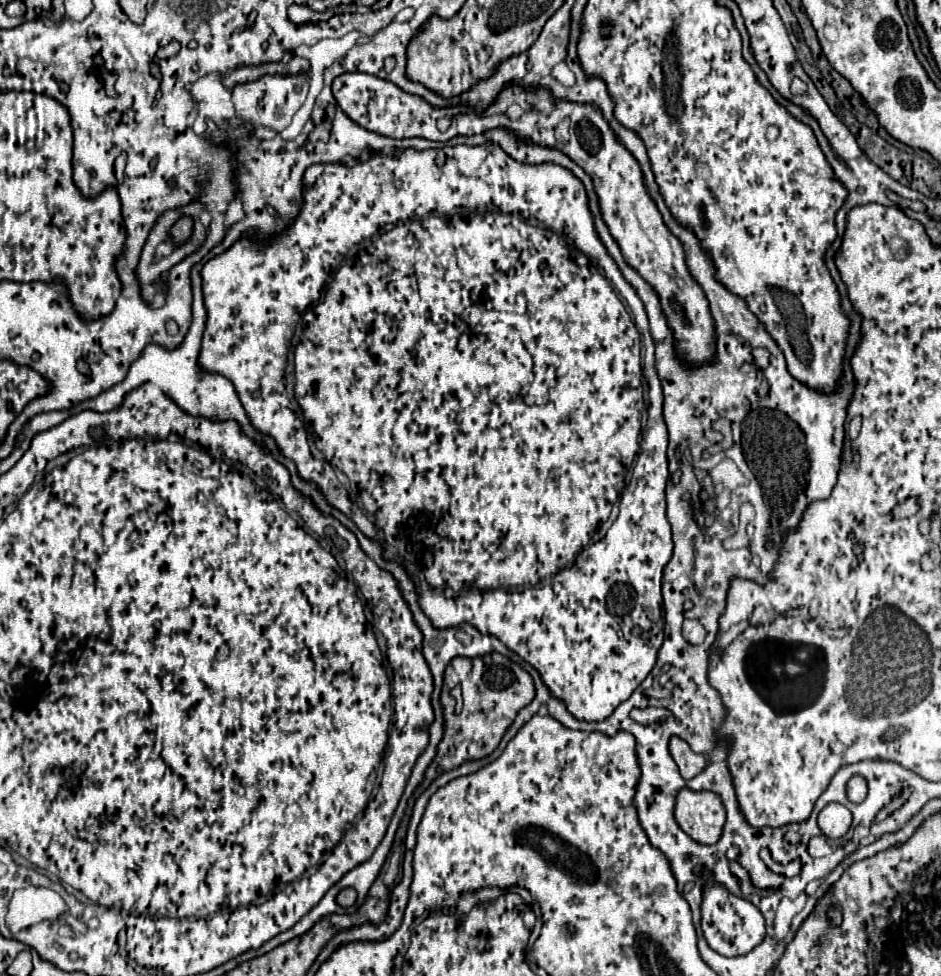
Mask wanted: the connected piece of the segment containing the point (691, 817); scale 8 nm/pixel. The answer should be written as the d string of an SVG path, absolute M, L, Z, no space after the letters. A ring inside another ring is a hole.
M682 788L676 800L676 822L700 844L716 844L726 812L718 794Z

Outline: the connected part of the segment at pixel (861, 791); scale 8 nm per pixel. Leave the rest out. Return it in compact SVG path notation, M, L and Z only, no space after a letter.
M852 776L848 780L848 784L846 784L846 794L848 794L850 802L856 802L856 804L862 802L866 798L866 794L868 794L866 780L862 776Z

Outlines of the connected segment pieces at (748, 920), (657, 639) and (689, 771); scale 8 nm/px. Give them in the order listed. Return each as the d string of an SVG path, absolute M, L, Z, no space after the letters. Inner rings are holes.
M702 868L700 872L696 872L696 876L706 880L706 884L702 886L700 910L702 910L702 932L704 932L704 938L706 938L708 946L722 956L748 954L766 936L766 924L764 924L762 912L750 900L738 898L738 896L730 894L726 886L722 886L718 882L712 882L710 880L712 872L708 868Z
M482 144L482 146L454 146L454 148L442 148L442 150L424 150L424 152L416 152L416 150L414 150L414 148L408 148L408 150L404 150L404 152L402 152L402 154L400 154L400 156L382 156L382 154L376 154L376 156L372 156L372 158L370 158L370 160L366 160L366 162L360 162L360 164L356 164L356 166L352 166L352 168L350 168L350 166L346 166L346 164L314 164L314 166L310 166L310 168L308 168L308 170L306 170L306 174L304 174L304 200L306 200L306 204L304 204L304 208L302 208L302 210L300 210L300 216L298 216L298 218L296 218L296 222L294 222L294 224L292 224L292 226L290 226L290 230L288 230L288 232L284 232L284 234L280 234L280 236L276 236L276 238L274 238L274 242L272 242L272 244L270 244L270 242L268 242L268 244L256 244L256 242L254 242L254 240L250 240L250 238L244 238L244 240L238 240L238 242L236 242L236 244L234 244L234 246L232 246L232 248L230 248L230 250L226 250L226 252L224 252L224 254L222 254L222 256L216 256L216 258L214 258L214 260L210 260L210 262L208 262L208 264L206 264L206 266L204 266L204 270L202 270L202 280L204 280L204 304L206 304L206 310L208 310L208 320L206 320L206 330L204 330L204 340L202 340L202 352L200 352L200 366L202 366L202 368L204 368L204 370L208 370L208 372L212 372L212 364L216 364L216 356L220 356L220 348L224 348L224 344L234 344L234 370L232 370L232 372L234 372L234 382L232 382L232 384L234 384L234 388L236 388L236 392L238 392L238 396L240 396L240 400L242 400L242 406L244 406L244 410L246 410L246 412L248 412L248 416L250 416L250 420L252 420L252 424L254 424L254 428L258 428L258 430L260 430L260 432L268 432L268 434L270 434L270 436L272 436L272 438L274 438L274 440L276 440L276 442L278 442L278 446L280 446L280 450L282 450L282 454L284 454L284 456L286 456L286 458L290 458L290 460L294 460L294 462L296 462L296 466L298 466L298 474L300 474L300 476L302 476L302 478L304 478L304 480L312 480L312 482L316 482L316 484L318 484L318 486L320 486L320 490L322 490L322 492L324 492L324 496L328 496L328 502L330 502L330 504L332 504L332 506L334 506L334 508L338 508L338 510L340 510L340 512L348 512L348 518L352 518L352 520L354 520L354 522L356 522L356 526L358 526L358 528L360 528L360 530L362 530L362 532L364 532L364 534L368 534L368 532L372 532L372 538L376 538L376 536L378 536L378 534L380 534L380 530L382 530L382 532L384 532L384 536L386 536L386 546L384 546L384 548L386 548L386 554L388 554L388 558L390 558L390 548L388 548L388 544L392 544L392 546L394 546L394 548L396 548L396 550L398 550L398 556L400 556L400 558L402 558L402 560L400 560L400 562L404 562L404 566L406 566L406 568L412 568L412 570L414 570L414 572L410 572L410 576L414 576L414 578L416 578L416 574L418 574L418 570L416 570L416 566L418 566L418 568L422 568L422 570L424 570L424 574L426 574L426 580L428 580L428 582L430 582L430 586L434 586L434 588L450 588L450 590L454 590L454 592L462 592L462 588L472 588L472 590L474 590L474 592L476 592L476 594L470 594L470 624L474 624L474 626L476 626L476 628L480 628L480 632L488 632L488 634L492 634L492 636L496 636L496 638L500 638L500 642L502 642L502 644L504 644L504 646L508 646L508 648L510 648L510 650L512 650L512 652L516 652L516 654L518 654L518 656L520 656L520 658L522 658L522 660L526 660L526 662L528 662L528 664L532 664L532 666L534 666L534 668L536 668L536 670L538 670L538 672L540 672L540 676L542 676L542 680L544 680L544 684L546 684L546 686L548 686L548 688L550 688L550 692L552 692L552 696L556 696L556 698L560 698L560 700L564 700L564 702L566 702L566 706L568 706L568 710L570 710L570 712L572 712L572 716L574 716L574 718L578 718L578 720L586 720L586 722L600 722L600 720L606 720L606 718L608 718L608 716L610 716L610 714L612 714L612 712L614 712L614 710L616 710L616 706L620 706L620 704L622 704L622 702L624 702L624 700L628 700L628 698L630 698L630 694L632 694L632 692L634 692L634 690L636 690L636 688L638 688L638 686L640 686L640 682L642 682L642 680L644 680L644 678L646 678L646 676L648 676L648 674L650 674L650 670L652 670L652 666L654 666L654 664L656 664L656 654L658 654L658 650L660 650L660 646L662 646L662 640L664 640L664 620L662 620L662 592L660 592L660 584L662 584L662 570L664 570L664 566L666 566L666 564L668 564L668 560L670 560L670 558L672 558L672 530L670 530L670 522L668 522L668 518L666 518L666 498L664 498L664 488L666 488L666 484L667 484L667 481L668 481L668 477L669 477L669 475L670 475L670 473L669 473L669 470L668 470L668 460L667 460L667 455L666 455L666 451L667 451L667 448L668 448L668 432L666 432L666 430L664 430L664 418L662 418L662 407L663 407L663 393L662 393L662 388L660 388L660 380L658 380L658 376L656 376L656 370L654 370L654 342L652 342L652 336L650 336L650 328L648 328L648 316L646 316L646 310L644 310L644 304L642 304L642 300L640 300L640 298L638 298L638 296L636 296L636 290L634 290L634 288L632 288L632 286L630 286L630 284L628 284L628 282L626 282L626 280L624 280L624 276L622 276L622 274L620 274L620 270L618 270L618 268L616 268L616 264L614 264L614 260L612 260L612 258L610 258L610 256L608 256L608 252L606 252L606 248L604 248L604 244L602 244L602 242L600 242L600 238L598 238L598 236L596 236L596 230L594 230L594 224L592 224L592 214L590 214L590 212L588 212L588 198L586 198L586 192L584 192L584 186L582 186L582 184L580 184L580 180L576 180L576 176L572 176L572 172L568 172L568 170L566 170L566 168L556 168L556 164L540 164L540 168L532 168L532 164L516 164L516 160L512 160L512 158L510 158L510 156L504 156L504 150L502 150L502 148L496 148L496 144ZM396 180L400 180L400 182L402 182L402 186L396 186ZM364 242L366 242L366 248L364 248L364 250L366 250L366 254L352 254L352 248L354 248L354 246L360 246L360 244L364 244ZM618 294L620 294L620 296L622 296L622 298L624 298L624 300L626 300L626 304L628 304L628 306L630 306L630 308L632 308L632 312L634 312L634 322L632 322L632 320L630 320L630 316L628 316L628 312L626 312L626 306L624 306L624 304L622 304L622 300L620 300L620 296L618 296ZM300 312L302 312L302 314L304 314L304 312L306 312L306 314L304 314L304 322L306 322L306 328L304 328L304 334L302 334L302 338L300 338L300 344L298 344L298 348L296 348L296 356L294 356L294 364L296 364L296 398L298 398L298 404L300 404L300 410L302 410L302 416L304 416L304 420L306 420L306 424L308 424L308 426L310 426L310 430L312 430L312 432L314 432L314 434L316 434L316 444L318 444L318 448L320 448L320 452L322 452L322 454L324 454L324 458L326 458L326 460L328 460L328 462L332 462L332 464L334 464L334 466L338 466L338 468L340 468L340 470L342 470L342 472L344 472L344 474L346 474L346 476L348 476L348 478L350 478L350 484L352 484L352 488L354 488L354 490L356 490L356 492L358 492L358 500L360 500L360 504L362 504L362 508L364 508L364 510L366 510L366 514L372 514L372 516L374 516L374 512L376 512L376 524L374 524L374 522L370 522L370 520L368 520L368 516L366 516L366 514L364 514L364 512L362 512L362 510L360 510L360 508L358 508L358 504L356 504L356 500L352 500L352 498L350 498L350 496L348 496L348 492L346 492L346 488L344 488L344 486L342 486L342 484L340 484L340 482L338 482L338 478L336 478L336 474L324 474L324 472L328 472L328 468L332 468L332 466L330 466L330 464L328 464L328 462L326 462L326 460L324 460L324 458L322 458L322 456L314 456L314 454L312 454L312 450L310 450L310 446L308 446L308 430L306 430L306 424L304 424L304 420L302 420L302 418L300 418L300 416L296 416L296 414L294 414L294 410L292 410L292 408L290 408L290 400L288 400L288 396L286 396L286 384L284 384L284 376L286 376L286 364L288 364L288 356L290 356L290 350L292 350L292 336L294 336L294 330L296 330L296 326L298 326L298 322L300 322L300 318L302 318L302 316L300 316ZM632 324L636 324L636 328L638 328L638 332L640 332L640 334L642 334L642 348L644 348L644 378L646 378L646 382L648 382L648 396L650 396L650 408L648 408L648 424L646 424L646 428L644 428L644 434L642 434L642 442L640 442L640 450L638 450L638 434L640 434L640 406L642 406L642 404L644 404L644 398L642 398L642 368L640 368L640 336L636 336L636 328L632 328ZM636 452L638 452L638 460L636 460L636 466L634 466L634 470L632 470L632 478L630 478L630 482L628 482L628 484L626 484L626 488L624 488L624 478L626 478L626 474L628 474L628 472L630 472L630 466L632 466L632 460L634 460L634 456L636 456ZM618 496L620 496L620 504L618 504L618 508L620 508L620 516L618 516L618 520L616 520L616 522L614 522L614 524L612 524L612 528L610 528L610 530L608 530L608 534L606 534L606 536L604 536L604 538L602 538L602 540L598 540L598 542L594 542L594 544L592 544L592 546L588 546L588 544L590 544L590 538L592 538L592 536L594 536L594 532L596 532L596 530L598 530L598 528L600 528L600 524L602 524L602 522L606 522L606 518L608 518L608 514L610 514L610 510L612 510L612 504L614 504L614 502L616 502L616 500L618 500Z
M677 736L670 739L668 748L671 755L674 756L684 780L690 780L696 774L700 774L704 770L704 764L708 762L706 756L691 751L689 745L684 744L684 740L680 740Z

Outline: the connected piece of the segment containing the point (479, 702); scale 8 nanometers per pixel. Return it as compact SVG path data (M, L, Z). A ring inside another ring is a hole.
M498 652L480 656L480 658L456 658L448 664L446 674L444 674L442 706L444 706L444 718L452 720L452 728L446 730L446 732L450 732L450 740L444 738L440 742L434 762L430 764L423 781L408 800L407 808L396 832L395 844L405 838L415 801L430 786L430 782L436 780L442 772L458 768L460 764L464 764L468 760L482 760L488 754L492 754L498 748L504 732L514 722L516 714L524 706L528 706L534 700L534 696L536 696L536 688L534 688L532 676L526 670L522 670L516 662L512 662L510 658L506 658ZM454 686L462 686L464 708L460 714L454 714L454 702L450 696L450 690ZM474 742L476 742L476 750L470 750L470 746L474 746Z

